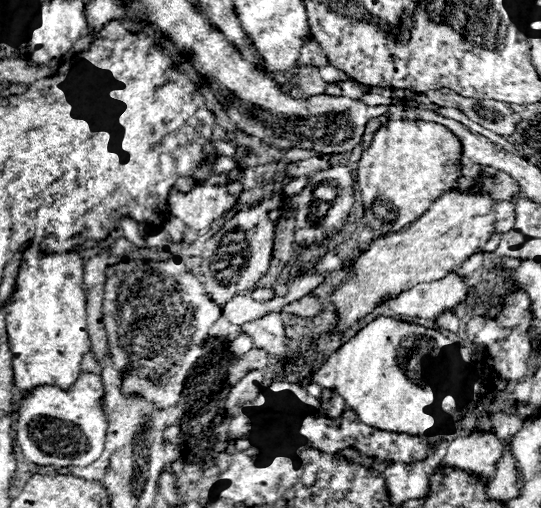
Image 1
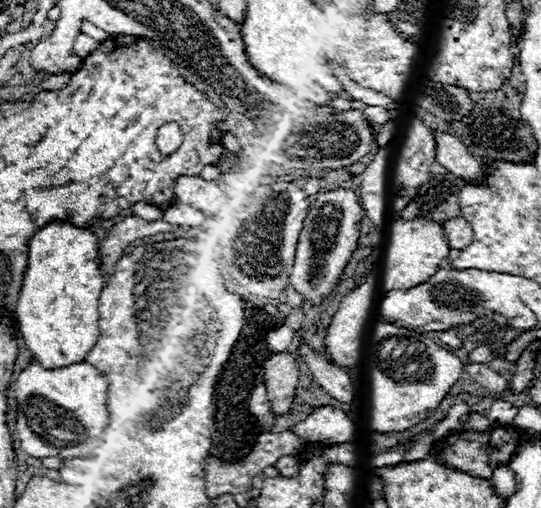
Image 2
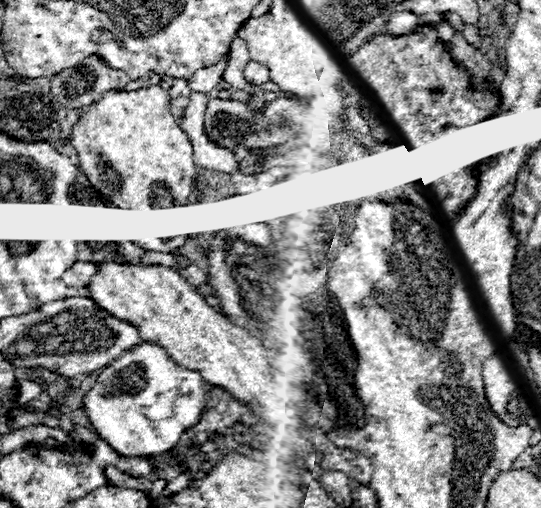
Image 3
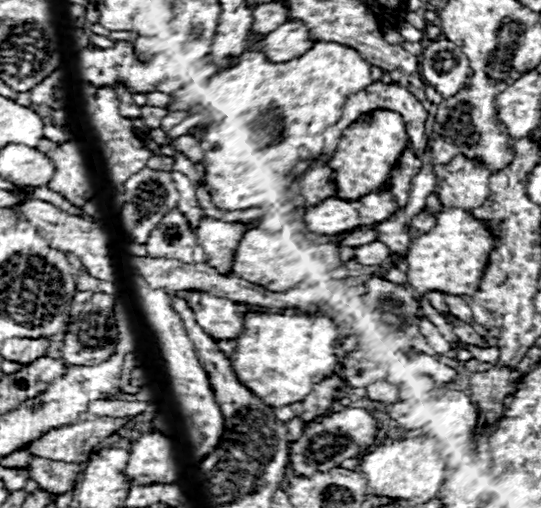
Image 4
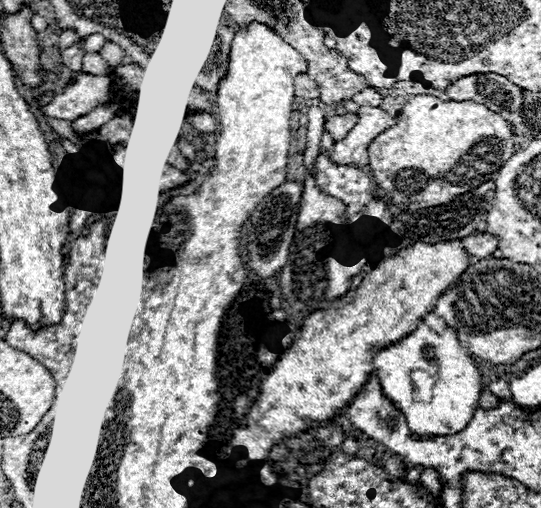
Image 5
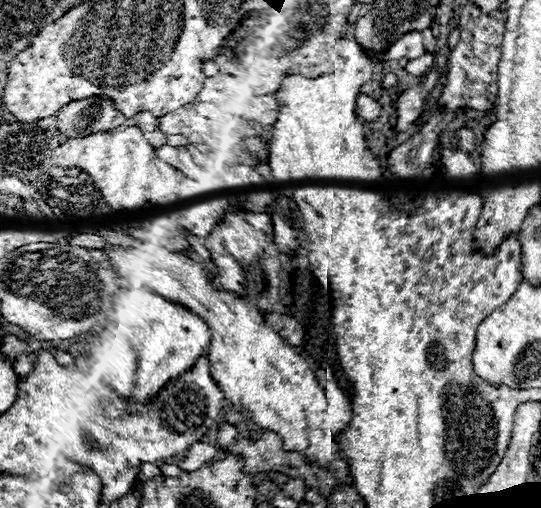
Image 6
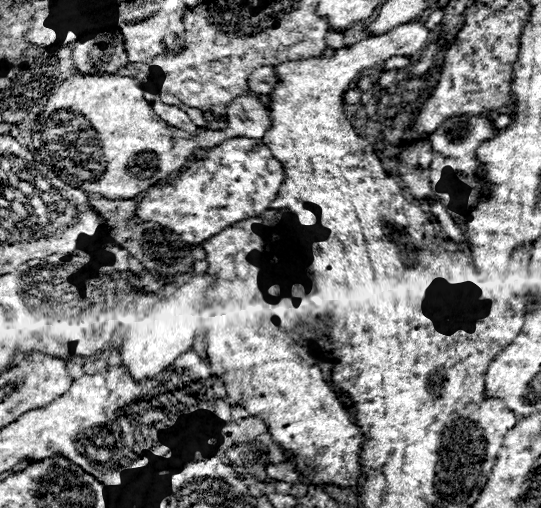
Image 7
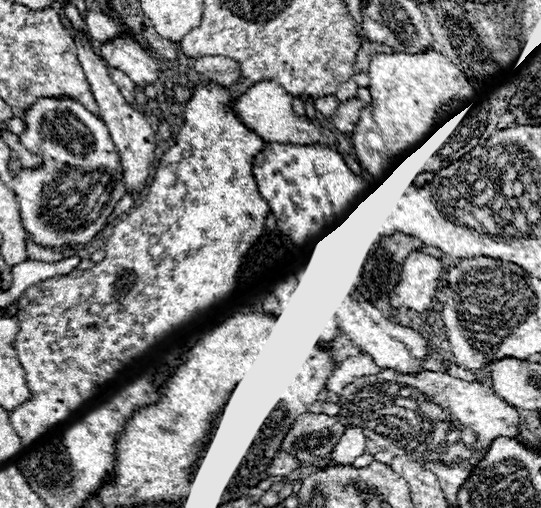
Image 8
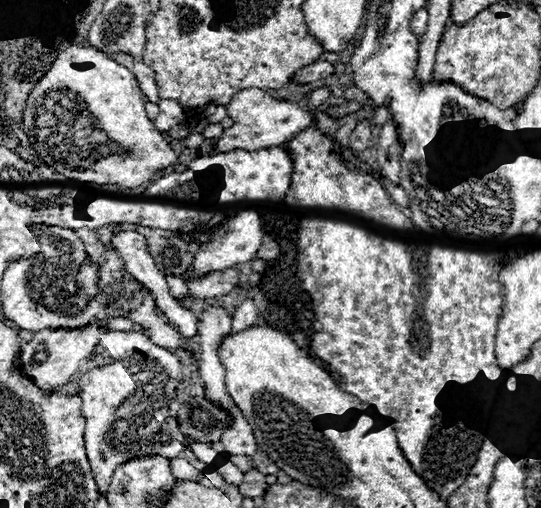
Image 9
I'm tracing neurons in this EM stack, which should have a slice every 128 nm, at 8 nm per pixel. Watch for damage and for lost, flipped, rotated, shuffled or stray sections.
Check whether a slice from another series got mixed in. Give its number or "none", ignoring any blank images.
4

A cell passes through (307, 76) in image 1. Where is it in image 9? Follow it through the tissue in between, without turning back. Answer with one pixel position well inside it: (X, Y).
(313, 72)

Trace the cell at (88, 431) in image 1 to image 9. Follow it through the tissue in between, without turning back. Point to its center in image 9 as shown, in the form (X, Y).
(536, 301)

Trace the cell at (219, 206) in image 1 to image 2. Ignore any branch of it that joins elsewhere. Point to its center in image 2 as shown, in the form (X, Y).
(204, 196)

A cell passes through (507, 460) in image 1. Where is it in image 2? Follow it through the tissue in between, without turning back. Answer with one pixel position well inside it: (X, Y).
(504, 483)

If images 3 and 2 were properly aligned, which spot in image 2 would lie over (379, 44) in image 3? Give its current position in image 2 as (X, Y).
(160, 69)

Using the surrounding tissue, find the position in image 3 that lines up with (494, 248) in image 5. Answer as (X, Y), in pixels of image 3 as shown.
(77, 287)

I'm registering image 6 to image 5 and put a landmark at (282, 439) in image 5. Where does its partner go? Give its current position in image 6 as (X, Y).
(285, 423)

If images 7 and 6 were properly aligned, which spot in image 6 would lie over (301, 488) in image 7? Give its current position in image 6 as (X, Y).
(300, 497)

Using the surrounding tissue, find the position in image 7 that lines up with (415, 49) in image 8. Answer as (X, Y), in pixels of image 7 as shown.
(97, 59)

